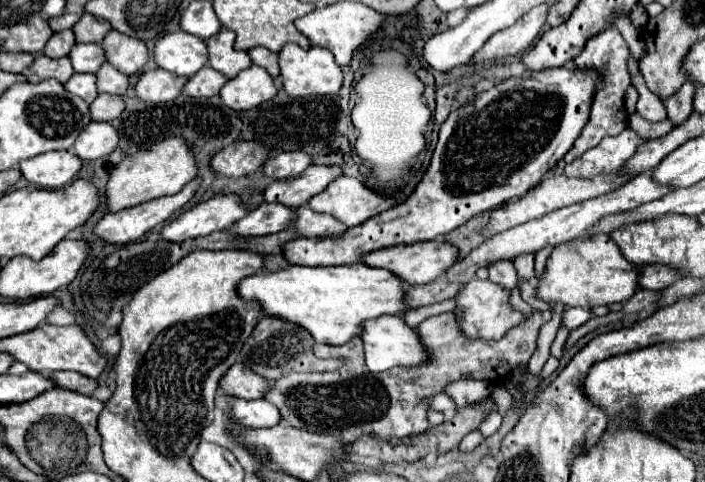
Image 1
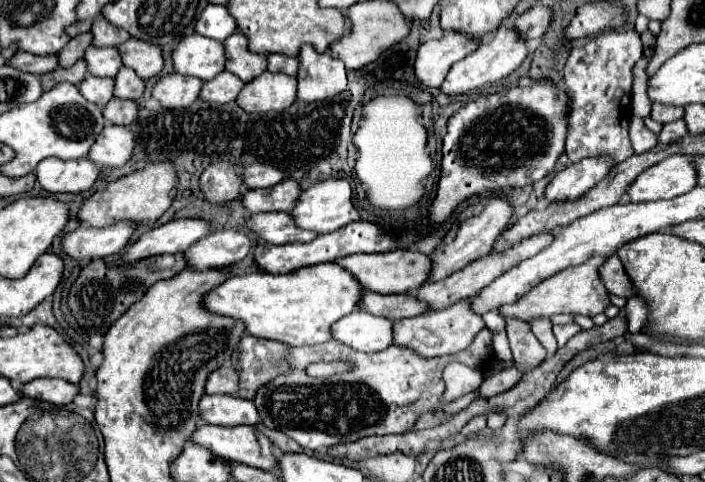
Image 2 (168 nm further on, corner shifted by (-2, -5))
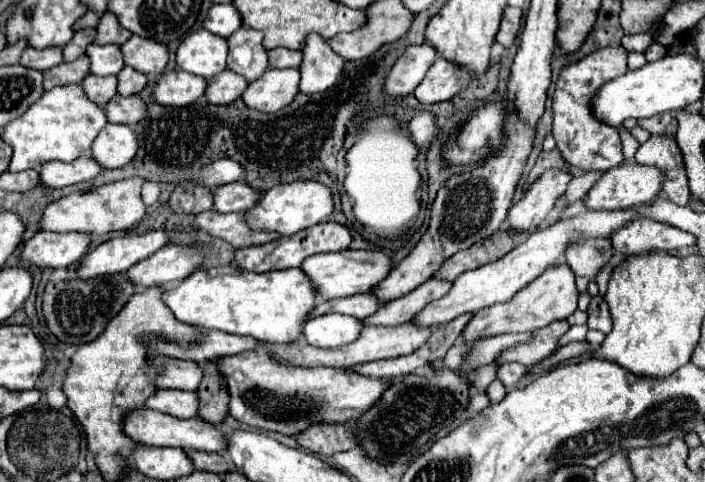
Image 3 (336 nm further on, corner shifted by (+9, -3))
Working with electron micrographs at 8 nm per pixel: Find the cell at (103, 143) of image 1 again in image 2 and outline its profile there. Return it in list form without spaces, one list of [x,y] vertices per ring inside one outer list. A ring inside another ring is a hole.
[[[107,124],[91,146],[89,160],[99,168],[119,168],[131,160],[133,148],[135,136],[125,126]]]

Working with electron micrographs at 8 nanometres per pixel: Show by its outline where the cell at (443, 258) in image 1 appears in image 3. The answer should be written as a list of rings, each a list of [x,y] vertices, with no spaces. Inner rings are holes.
[[[344,250],[344,252],[328,252],[320,256],[308,256],[302,264],[304,272],[316,284],[322,300],[332,300],[340,296],[366,294],[376,284],[380,284],[392,270],[392,260],[382,250]]]

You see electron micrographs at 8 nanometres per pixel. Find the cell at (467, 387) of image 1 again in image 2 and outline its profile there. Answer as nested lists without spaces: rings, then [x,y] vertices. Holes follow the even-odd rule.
[[[511,366],[511,368],[505,368],[503,372],[493,374],[491,378],[485,378],[483,384],[479,386],[479,392],[481,392],[483,398],[489,398],[489,396],[495,396],[495,394],[511,390],[521,378],[523,378],[521,370],[515,368],[515,366]]]

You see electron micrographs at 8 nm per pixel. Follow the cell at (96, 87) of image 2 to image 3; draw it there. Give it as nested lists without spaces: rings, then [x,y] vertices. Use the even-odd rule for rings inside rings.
[[[88,74],[84,80],[82,80],[82,88],[84,88],[84,94],[96,102],[98,106],[104,106],[114,94],[116,94],[116,76],[92,76]]]

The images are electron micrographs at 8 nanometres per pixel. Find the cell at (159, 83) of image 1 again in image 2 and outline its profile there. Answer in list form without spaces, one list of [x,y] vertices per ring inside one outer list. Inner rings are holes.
[[[173,72],[159,78],[153,88],[153,98],[159,100],[163,108],[187,108],[199,98],[201,86],[203,80]]]

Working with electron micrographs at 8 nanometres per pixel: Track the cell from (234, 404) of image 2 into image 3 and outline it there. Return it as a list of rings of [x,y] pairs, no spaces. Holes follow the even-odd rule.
[[[158,390],[152,398],[148,398],[146,408],[160,410],[160,412],[176,416],[176,418],[192,418],[192,416],[180,416],[180,414],[196,414],[198,416],[200,398],[196,392]]]

